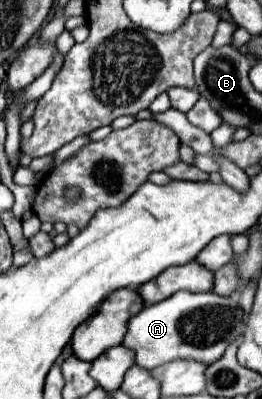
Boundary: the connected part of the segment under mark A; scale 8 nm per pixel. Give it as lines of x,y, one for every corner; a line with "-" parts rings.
178,291
172,297
144,307
138,315
130,317
128,321
128,331
124,335
122,345
126,349
132,349
136,353
136,365
152,371
168,361
174,359
196,359
196,361
204,361
204,363
214,363
218,361
226,347
244,333
244,313
238,305
238,301
232,301
232,297
220,297
216,293
188,293
188,291

